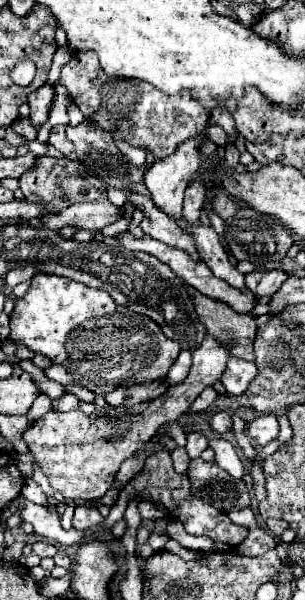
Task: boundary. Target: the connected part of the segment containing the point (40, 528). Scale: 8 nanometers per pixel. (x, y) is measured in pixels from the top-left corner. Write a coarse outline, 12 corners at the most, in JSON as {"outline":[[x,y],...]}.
{"outline":[[26,502],[22,520],[52,542],[74,546],[90,532],[64,530],[58,512]]}

